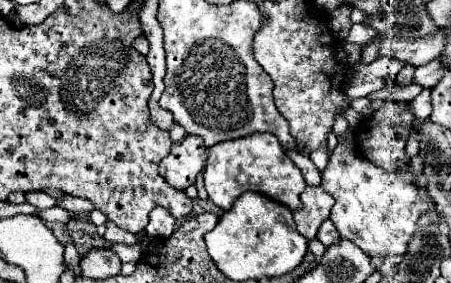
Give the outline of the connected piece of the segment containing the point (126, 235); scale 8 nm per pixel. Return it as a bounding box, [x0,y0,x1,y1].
[105,221,137,245]

